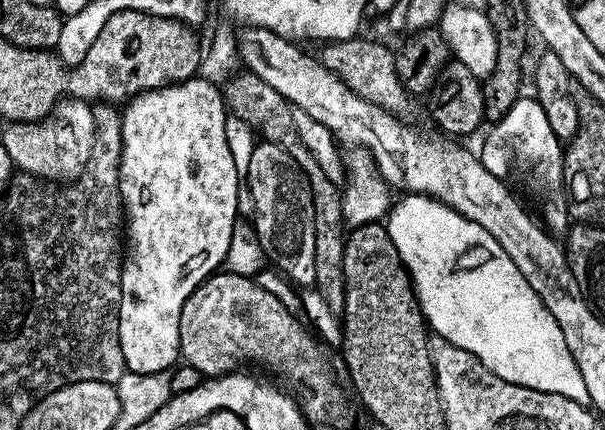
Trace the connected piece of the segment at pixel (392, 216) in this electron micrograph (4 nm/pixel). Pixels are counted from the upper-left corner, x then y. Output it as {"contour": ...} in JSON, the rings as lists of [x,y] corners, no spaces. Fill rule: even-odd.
{"contour":[[[445,206],[430,207],[434,208],[391,207],[385,226],[400,254],[402,265],[410,274],[418,304],[422,308],[422,315],[426,317],[427,325],[432,329],[433,335],[444,337],[452,346],[456,346],[460,350],[468,350],[485,368],[492,370],[492,374],[504,378],[504,382],[512,382],[516,386],[524,386],[548,394],[564,394],[564,398],[572,398],[572,402],[589,405],[588,386],[584,386],[584,378],[580,378],[580,370],[568,350],[568,342],[564,342],[564,334],[560,331],[560,326],[556,326],[556,318],[552,318],[552,314],[548,314],[548,310],[544,306],[544,302],[540,302],[536,290],[532,290],[532,286],[528,286],[527,280],[524,279],[524,274],[520,274],[520,270],[516,270],[516,262],[512,262],[512,258],[508,258],[508,254],[504,254],[504,246],[500,246],[500,242],[496,242],[496,238],[492,238],[492,234],[488,234],[488,230],[484,230],[484,226],[464,218],[456,210]]]}

